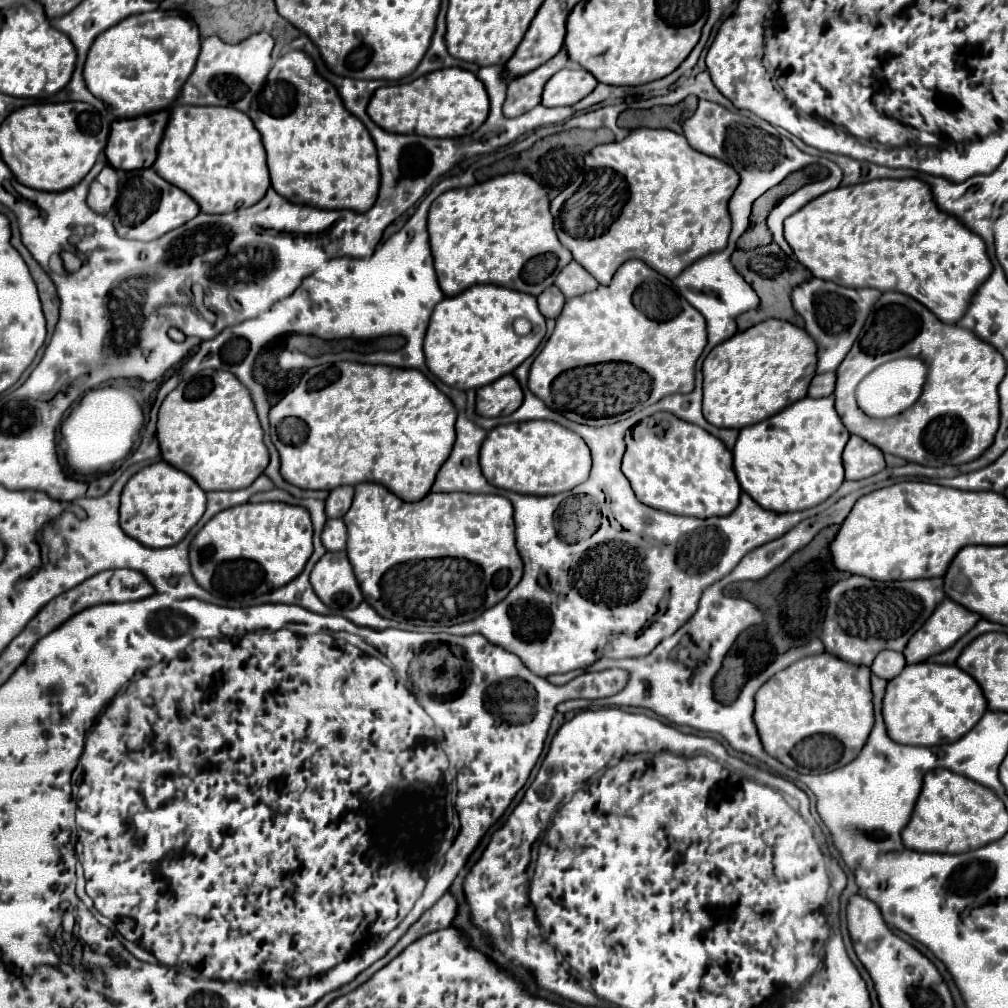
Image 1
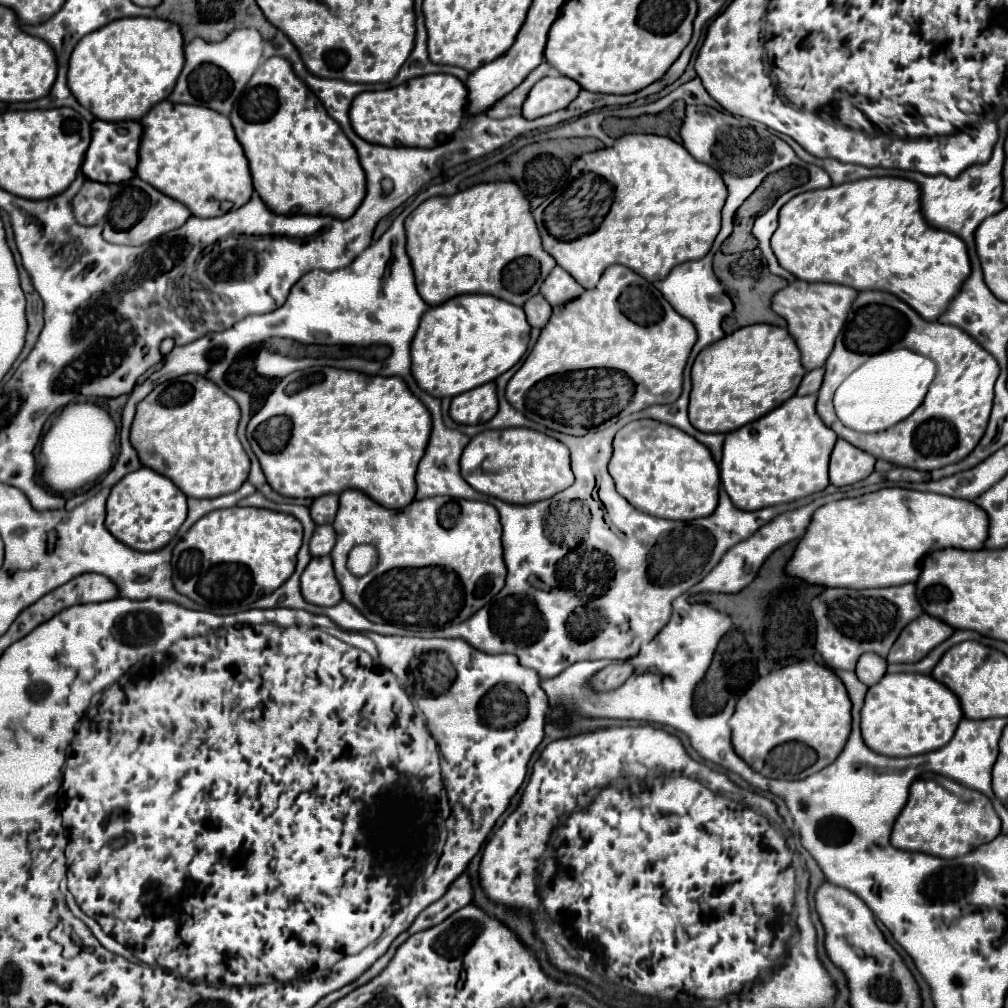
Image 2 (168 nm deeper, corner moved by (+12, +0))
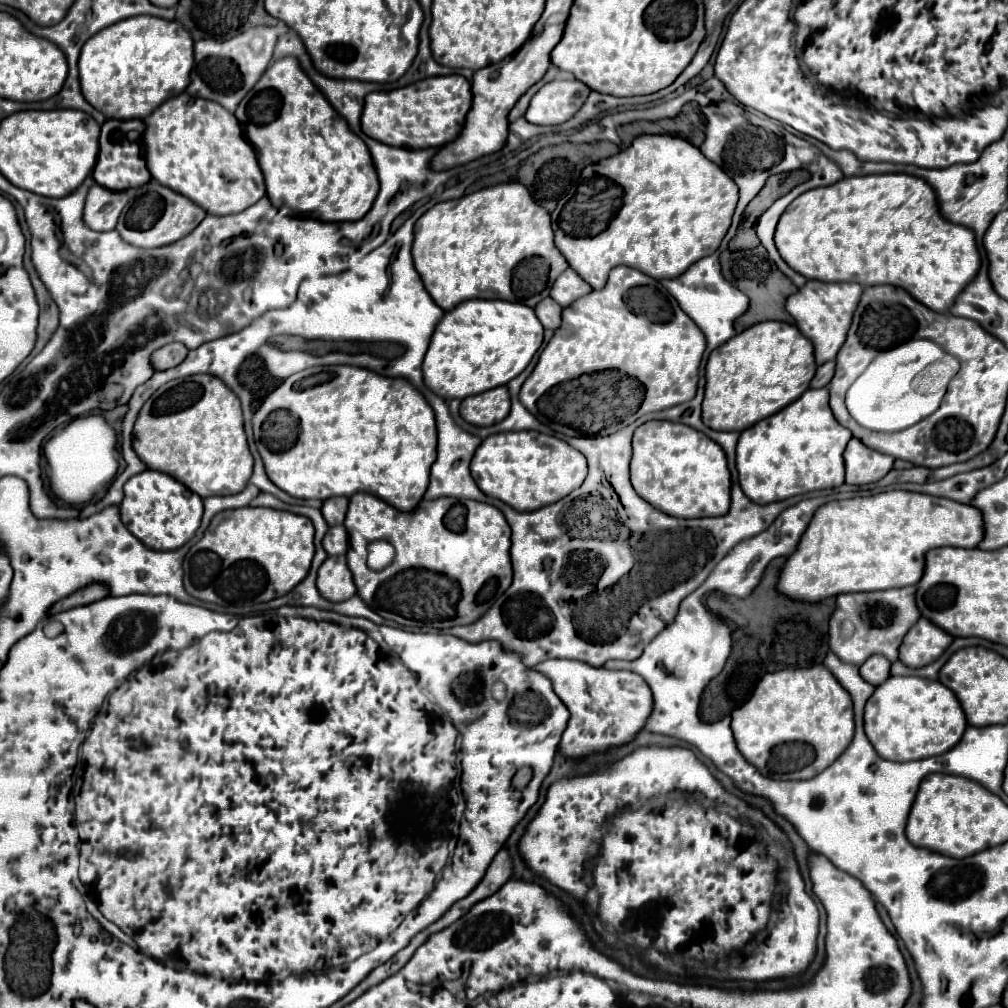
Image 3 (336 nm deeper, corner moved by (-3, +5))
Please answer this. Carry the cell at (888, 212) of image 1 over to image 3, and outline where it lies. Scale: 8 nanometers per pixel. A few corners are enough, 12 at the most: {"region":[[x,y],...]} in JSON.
{"region":[[905,173],[801,193],[775,245],[805,279],[895,285],[939,313],[971,229]]}

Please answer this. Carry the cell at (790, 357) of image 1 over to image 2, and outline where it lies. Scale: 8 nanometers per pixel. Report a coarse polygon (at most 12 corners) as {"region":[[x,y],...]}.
{"region":[[752,324],[692,364],[690,422],[732,432],[796,394],[786,328]]}

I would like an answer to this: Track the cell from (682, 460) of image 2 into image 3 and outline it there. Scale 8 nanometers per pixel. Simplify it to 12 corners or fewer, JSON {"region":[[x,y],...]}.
{"region":[[673,421],[633,435],[631,485],[691,519],[729,511],[723,449]]}

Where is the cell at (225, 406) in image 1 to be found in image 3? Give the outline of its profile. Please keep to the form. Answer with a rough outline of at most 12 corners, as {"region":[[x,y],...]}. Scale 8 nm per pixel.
{"region":[[213,375],[159,387],[133,425],[147,469],[235,495],[253,457]]}

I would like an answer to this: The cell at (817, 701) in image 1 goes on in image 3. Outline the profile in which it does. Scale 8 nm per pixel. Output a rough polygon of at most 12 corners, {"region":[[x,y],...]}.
{"region":[[823,665],[763,675],[731,713],[739,753],[775,781],[831,765],[853,703]]}

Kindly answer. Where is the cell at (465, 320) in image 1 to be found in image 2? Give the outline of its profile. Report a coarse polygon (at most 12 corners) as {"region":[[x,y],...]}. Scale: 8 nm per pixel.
{"region":[[432,306],[412,374],[436,398],[496,380],[526,352],[520,306]]}

